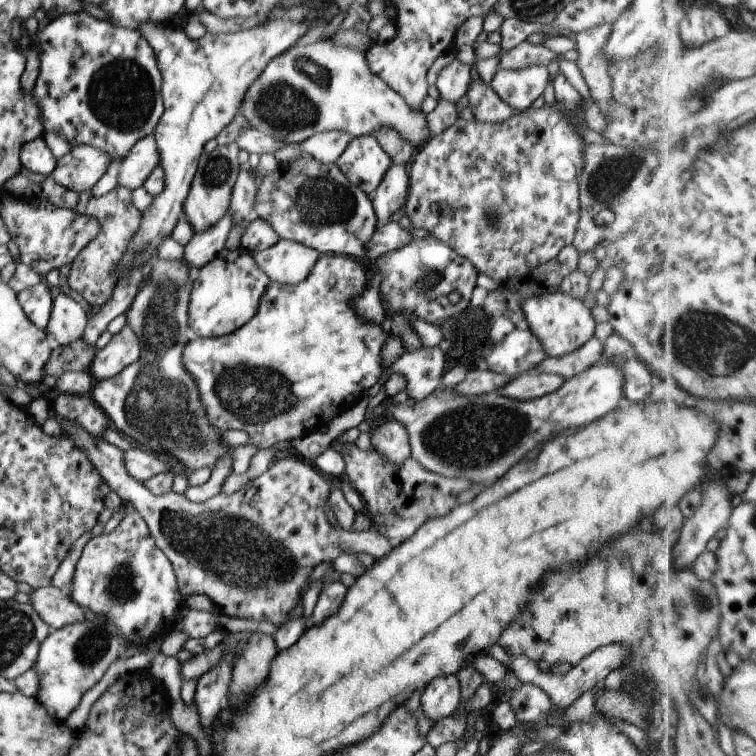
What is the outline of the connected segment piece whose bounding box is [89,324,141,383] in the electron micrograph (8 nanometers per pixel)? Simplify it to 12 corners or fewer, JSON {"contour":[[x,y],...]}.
{"contour":[[126,324],[95,354],[96,383],[114,378],[140,355],[138,335]]}

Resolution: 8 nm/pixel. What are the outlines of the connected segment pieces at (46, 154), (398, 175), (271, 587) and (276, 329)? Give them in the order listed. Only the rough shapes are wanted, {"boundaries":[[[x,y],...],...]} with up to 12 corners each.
{"boundaries":[[[43,136],[24,143],[21,166],[48,176],[56,166]],[[390,165],[373,196],[376,220],[404,208],[408,166]],[[56,416],[146,521],[182,598],[280,628],[310,574],[396,544],[335,528],[331,486],[281,459],[234,494],[153,495]],[[364,262],[271,281],[236,332],[187,341],[209,421],[259,450],[389,374],[351,299]]]}

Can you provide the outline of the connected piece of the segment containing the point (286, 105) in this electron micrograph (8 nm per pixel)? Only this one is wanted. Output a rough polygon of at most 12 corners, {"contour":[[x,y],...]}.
{"contour":[[323,35],[273,58],[243,98],[252,129],[395,130],[418,151],[427,116]]}

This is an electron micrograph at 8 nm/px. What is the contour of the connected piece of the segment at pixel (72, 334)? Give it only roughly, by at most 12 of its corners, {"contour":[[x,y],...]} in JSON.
{"contour":[[64,293],[53,297],[45,331],[55,345],[80,340],[84,308]]}

